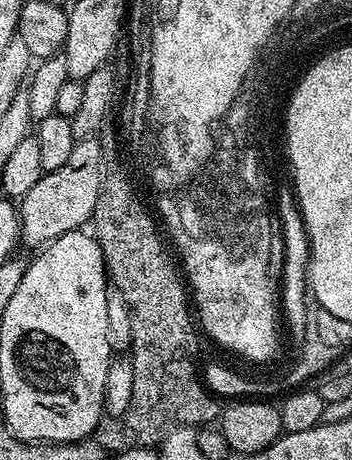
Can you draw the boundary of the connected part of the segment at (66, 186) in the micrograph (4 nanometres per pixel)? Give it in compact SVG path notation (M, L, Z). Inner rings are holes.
M66 166L43 173L40 180L36 180L28 193L20 199L20 242L24 247L34 246L41 248L48 242L55 242L60 236L64 236L73 230L81 230L91 221L96 196L102 183L102 171L104 166Z

